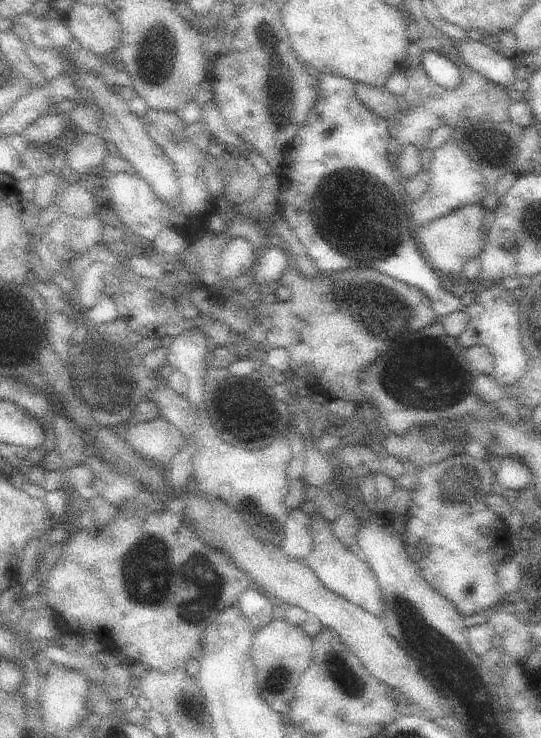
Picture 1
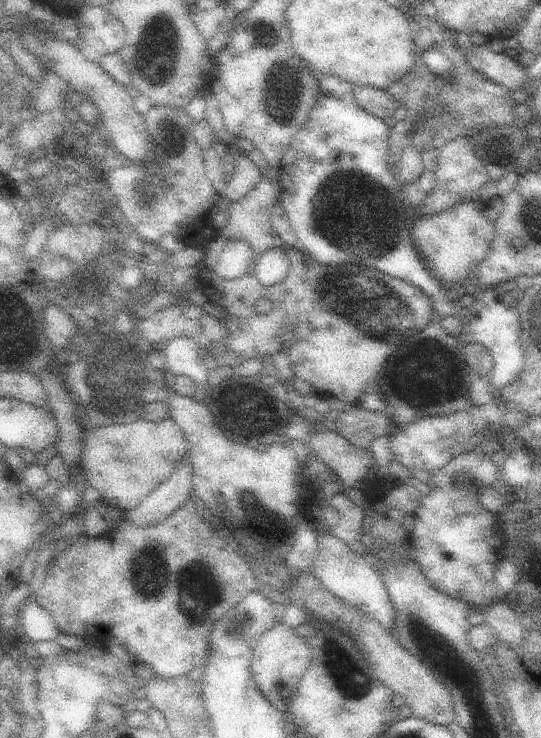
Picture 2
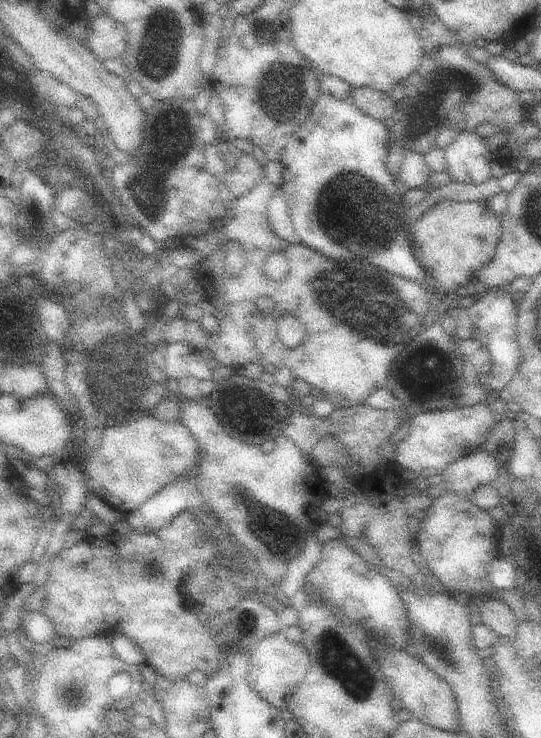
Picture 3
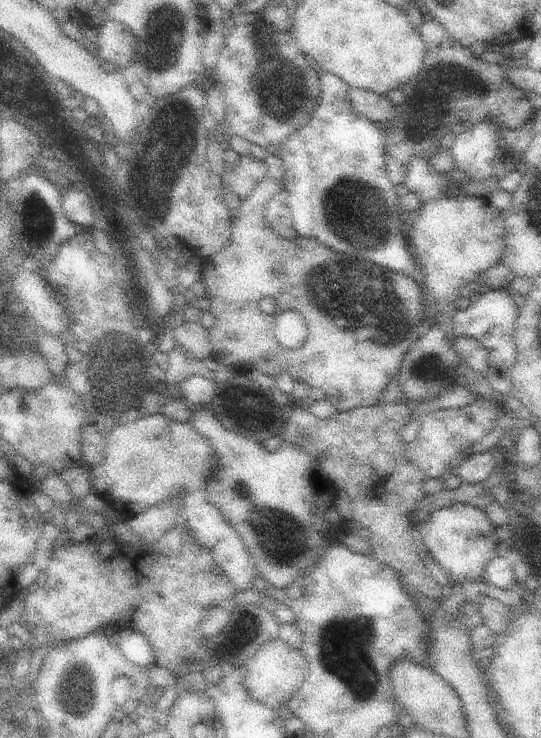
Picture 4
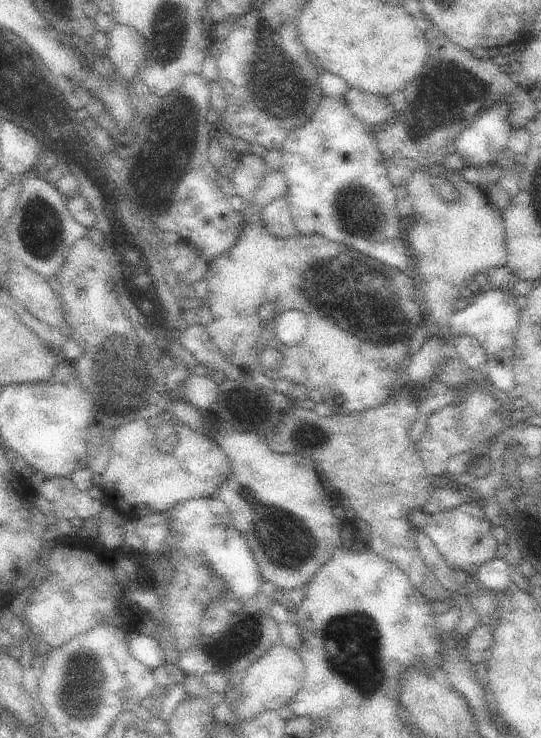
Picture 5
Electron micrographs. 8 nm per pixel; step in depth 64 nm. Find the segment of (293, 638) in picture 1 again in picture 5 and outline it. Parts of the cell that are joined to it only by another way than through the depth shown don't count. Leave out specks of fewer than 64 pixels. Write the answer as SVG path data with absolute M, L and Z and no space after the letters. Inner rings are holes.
M283 642L267 648L267 652L247 668L247 674L241 680L243 698L239 704L239 714L245 716L247 710L249 712L261 712L261 710L277 712L279 708L287 706L293 700L293 696L299 692L299 688L305 680L303 668L305 668L305 664L301 662L301 656L293 648L287 648Z

